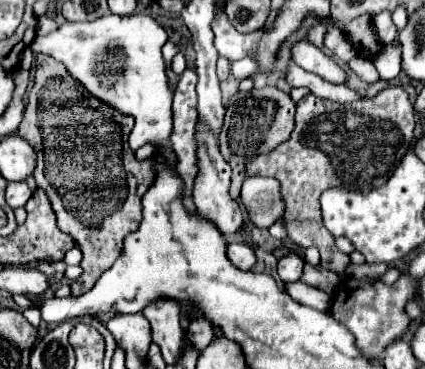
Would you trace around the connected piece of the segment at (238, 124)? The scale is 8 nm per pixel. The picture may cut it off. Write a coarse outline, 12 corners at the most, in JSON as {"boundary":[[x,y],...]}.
{"boundary":[[279,89],[231,95],[219,149],[239,199],[245,165],[271,153],[295,127]]}

